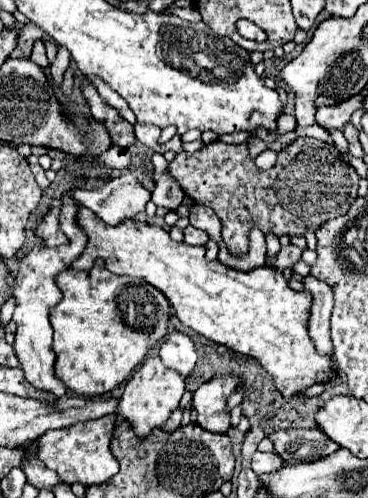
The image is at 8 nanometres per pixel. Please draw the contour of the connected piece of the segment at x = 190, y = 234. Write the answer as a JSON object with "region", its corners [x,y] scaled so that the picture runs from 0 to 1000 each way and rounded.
{"region":[[[514,452],[503,460],[503,488],[508,492],[557,492],[563,484],[568,484],[568,472],[557,464],[541,464],[524,452]]]}

